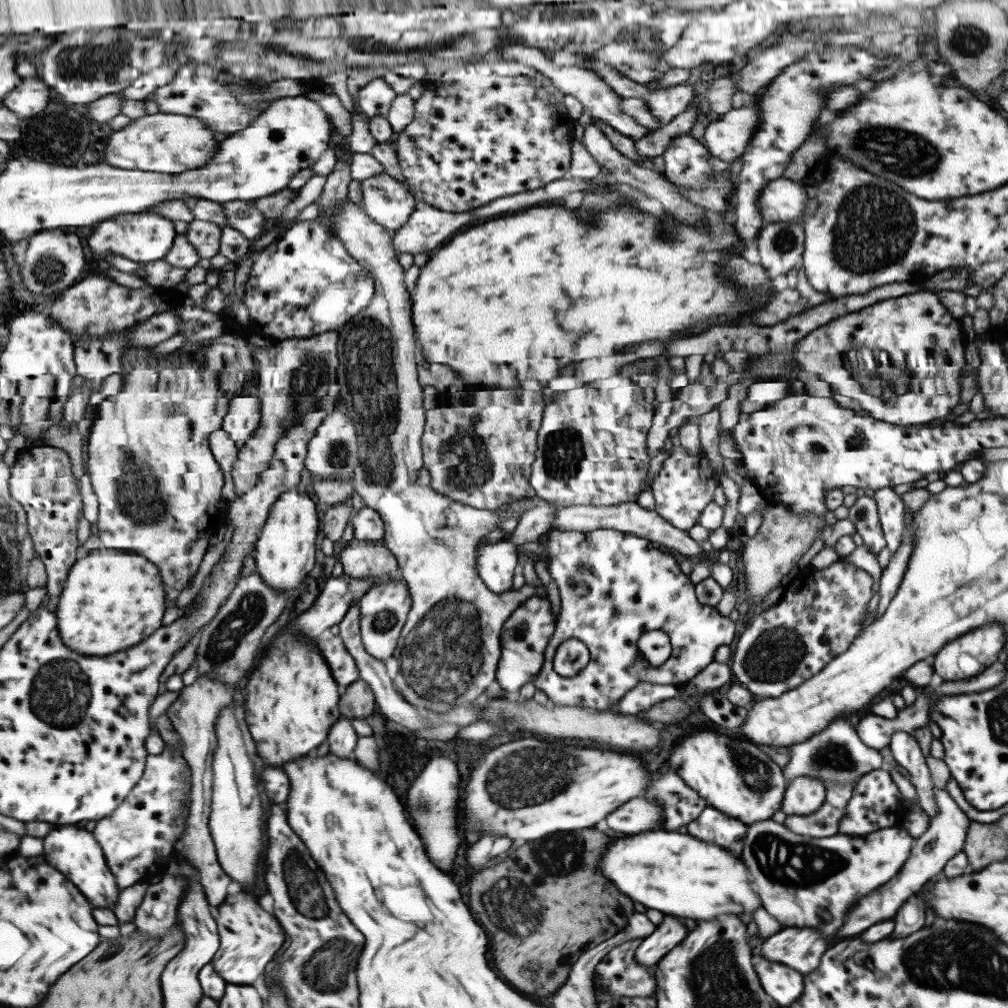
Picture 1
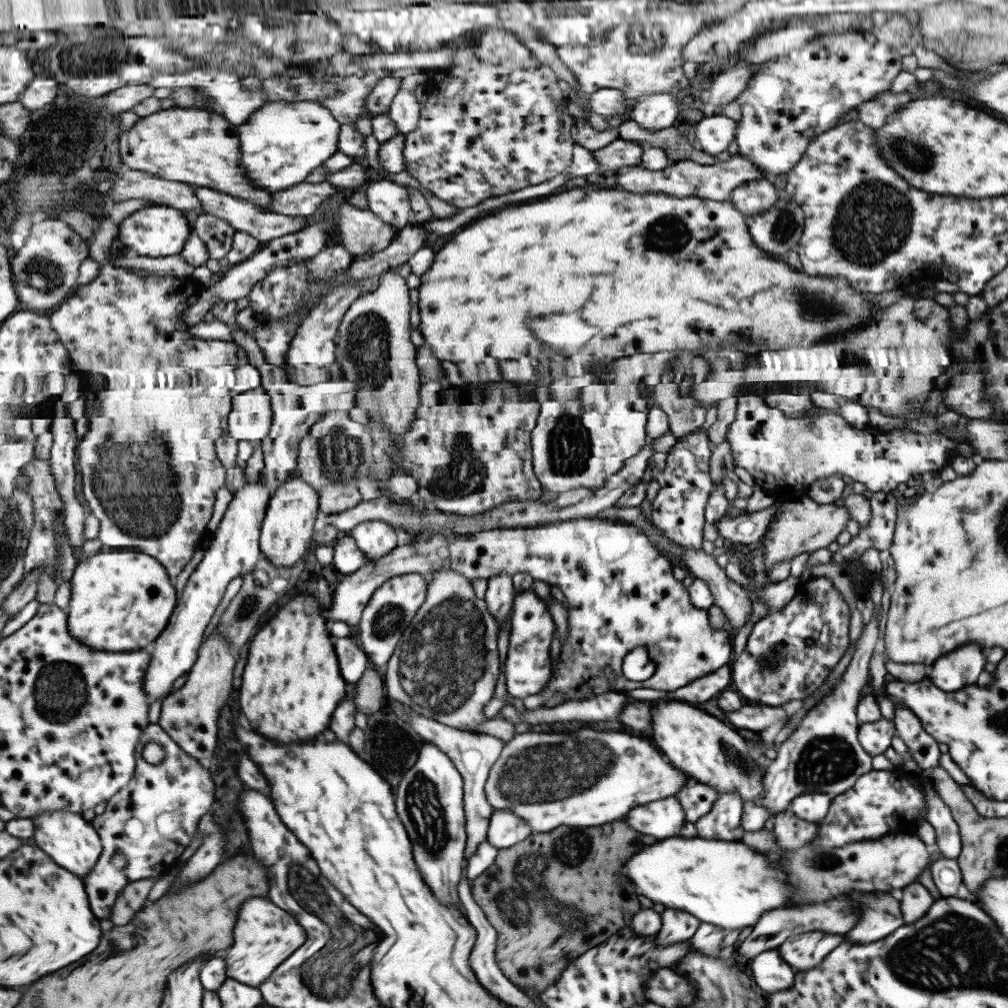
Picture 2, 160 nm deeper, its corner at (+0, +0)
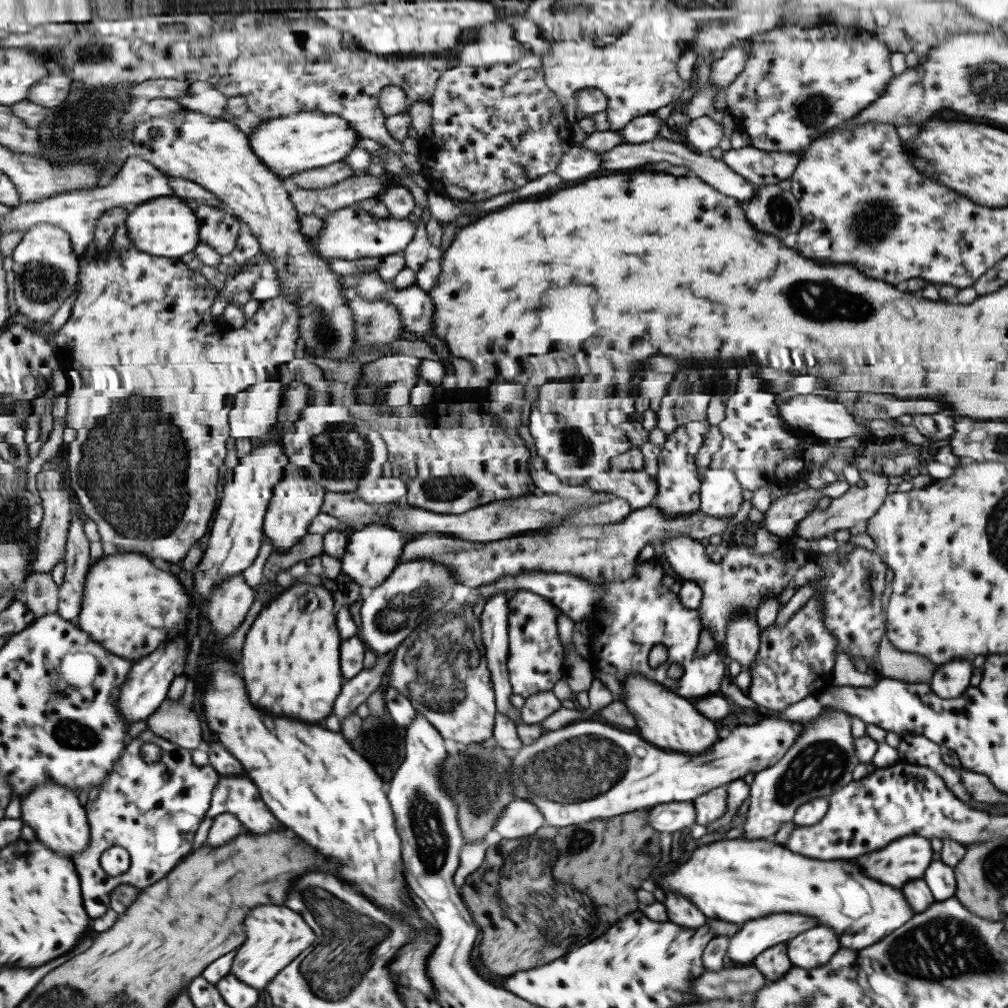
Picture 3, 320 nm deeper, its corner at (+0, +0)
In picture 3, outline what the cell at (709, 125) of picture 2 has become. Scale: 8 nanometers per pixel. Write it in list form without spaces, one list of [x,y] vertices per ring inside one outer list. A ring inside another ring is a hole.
[[[705,115],[690,119],[684,130],[686,142],[695,150],[711,150],[718,146],[722,130],[721,125]]]

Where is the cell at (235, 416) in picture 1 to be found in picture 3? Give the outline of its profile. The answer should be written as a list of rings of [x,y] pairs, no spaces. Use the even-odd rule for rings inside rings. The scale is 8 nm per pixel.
[[[270,378],[237,394],[231,410],[231,436],[261,438],[272,433],[271,428],[279,422],[285,391],[285,382]]]

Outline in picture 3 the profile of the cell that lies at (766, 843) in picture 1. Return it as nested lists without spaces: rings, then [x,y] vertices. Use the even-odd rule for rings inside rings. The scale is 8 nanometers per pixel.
[[[906,835],[901,838],[895,838],[895,841],[887,844],[883,849],[874,850],[861,856],[856,856],[855,864],[869,878],[879,878],[879,882],[901,888],[907,880],[921,879],[924,870],[929,866],[931,860],[932,849],[929,844],[929,839],[920,837],[919,835]]]

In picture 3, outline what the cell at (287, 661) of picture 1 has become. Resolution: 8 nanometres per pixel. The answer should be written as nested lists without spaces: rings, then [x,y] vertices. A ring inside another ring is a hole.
[[[296,580],[291,586],[289,590],[278,594],[269,606],[265,606],[252,622],[241,651],[240,673],[244,679],[247,678],[247,690],[251,690],[251,702],[255,702],[255,706],[277,716],[293,716],[303,722],[319,722],[331,712],[333,700],[341,692],[340,666],[337,662],[339,632],[331,612],[333,600],[321,586],[301,584]]]

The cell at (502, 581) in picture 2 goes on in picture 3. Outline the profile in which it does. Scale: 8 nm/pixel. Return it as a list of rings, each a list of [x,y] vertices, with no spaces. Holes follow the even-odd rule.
[[[498,592],[491,598],[488,598],[483,605],[478,621],[484,657],[486,658],[486,667],[490,672],[494,692],[494,708],[497,712],[501,712],[501,715],[505,715],[516,726],[522,723],[522,720],[520,718],[520,710],[513,708],[509,702],[512,690],[508,681],[508,670],[506,669],[506,658],[508,655],[507,601],[507,597],[505,597],[503,592]]]

